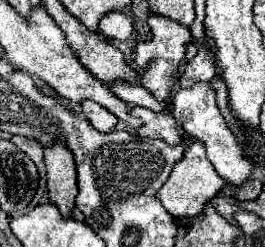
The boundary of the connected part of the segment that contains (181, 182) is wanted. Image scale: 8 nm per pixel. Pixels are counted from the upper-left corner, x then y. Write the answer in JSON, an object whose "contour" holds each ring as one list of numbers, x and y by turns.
{"contour":[[194,140,194,142,186,148,182,160,176,164,176,168,172,170,172,174,170,174,168,180,164,182,164,186,158,190,158,200,162,202,162,206,164,206,174,218,180,218,180,216,192,218,192,216,200,214,202,208,206,206,206,202,210,202,214,196,218,196,224,186,226,186,224,180,220,180,218,172,212,168,210,160,206,158,204,148,200,148,200,142]]}

